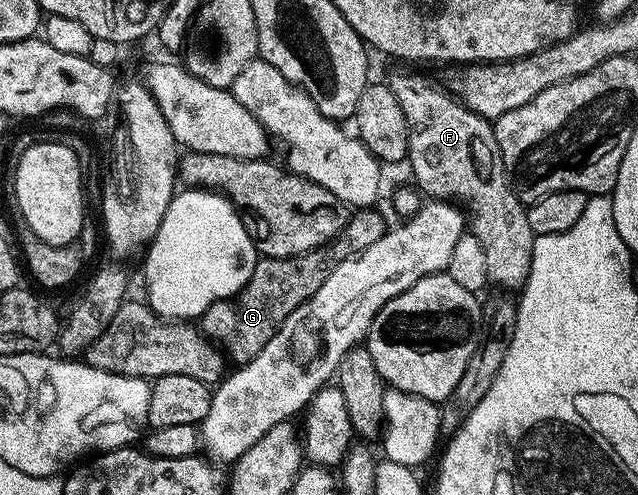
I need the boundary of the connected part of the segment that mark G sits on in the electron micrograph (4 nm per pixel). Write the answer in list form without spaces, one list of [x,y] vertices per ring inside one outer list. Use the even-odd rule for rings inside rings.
[[[357,209],[349,216],[349,223],[333,239],[302,255],[282,259],[258,258],[255,269],[245,288],[230,299],[216,299],[201,314],[199,326],[207,339],[212,339],[233,365],[249,363],[275,337],[275,333],[287,321],[289,314],[303,301],[307,301],[323,285],[325,276],[367,245],[375,245],[387,230],[387,222],[377,209]]]

